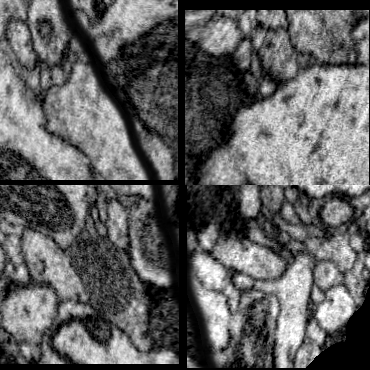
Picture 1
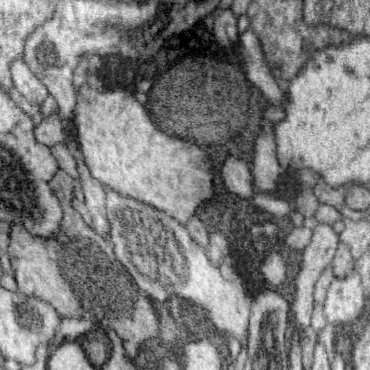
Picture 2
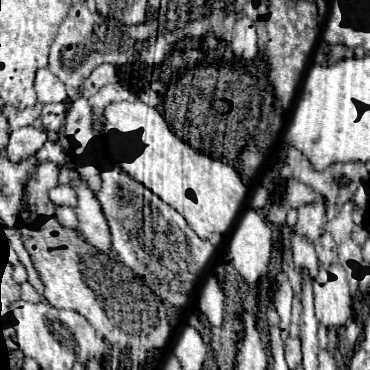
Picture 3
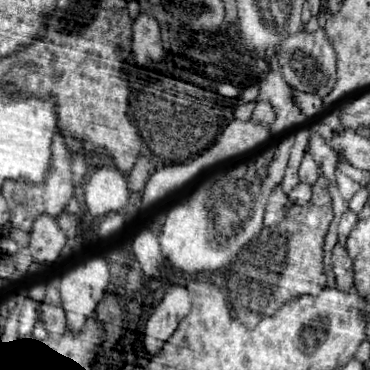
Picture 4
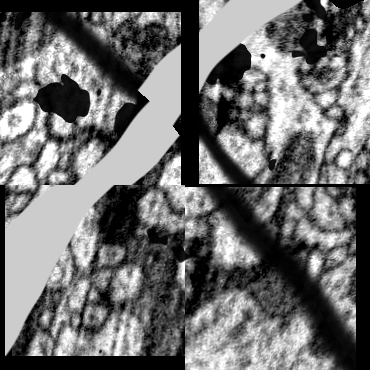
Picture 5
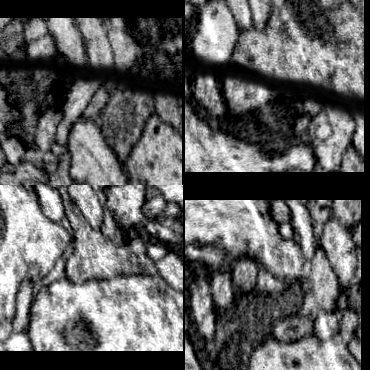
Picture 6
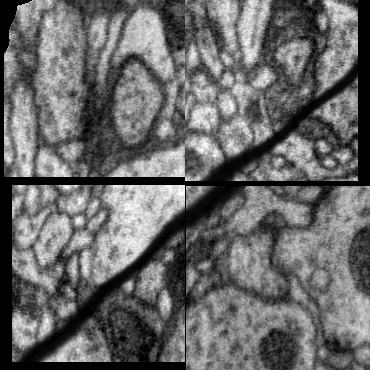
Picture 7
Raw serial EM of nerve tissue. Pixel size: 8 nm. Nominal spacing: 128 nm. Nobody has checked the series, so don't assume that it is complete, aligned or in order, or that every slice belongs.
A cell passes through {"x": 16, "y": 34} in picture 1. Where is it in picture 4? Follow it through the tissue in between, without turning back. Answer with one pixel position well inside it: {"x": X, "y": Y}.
{"x": 226, "y": 205}

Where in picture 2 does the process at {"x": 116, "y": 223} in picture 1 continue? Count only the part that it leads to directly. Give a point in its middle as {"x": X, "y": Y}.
{"x": 84, "y": 27}

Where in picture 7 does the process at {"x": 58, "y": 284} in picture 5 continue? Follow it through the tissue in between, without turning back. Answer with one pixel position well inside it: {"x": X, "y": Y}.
{"x": 57, "y": 230}

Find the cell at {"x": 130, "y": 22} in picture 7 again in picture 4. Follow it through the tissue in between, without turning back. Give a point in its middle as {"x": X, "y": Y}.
{"x": 146, "y": 49}

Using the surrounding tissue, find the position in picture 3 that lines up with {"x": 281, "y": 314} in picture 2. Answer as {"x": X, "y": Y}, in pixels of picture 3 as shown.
{"x": 265, "y": 311}

